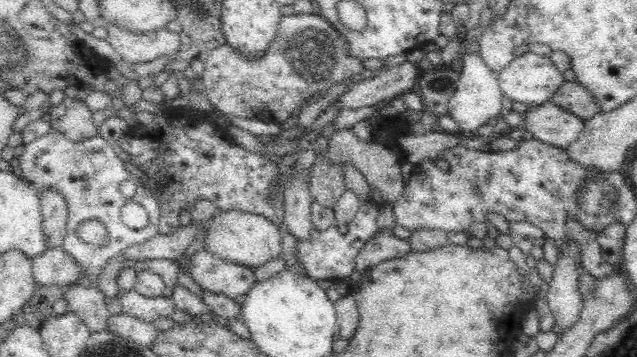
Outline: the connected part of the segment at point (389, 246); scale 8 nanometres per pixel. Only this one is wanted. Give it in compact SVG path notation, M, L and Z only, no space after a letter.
M378 232L374 238L365 242L363 249L355 257L354 270L363 274L367 268L381 261L405 257L411 252L408 240L401 240L394 234L388 235L387 232Z

